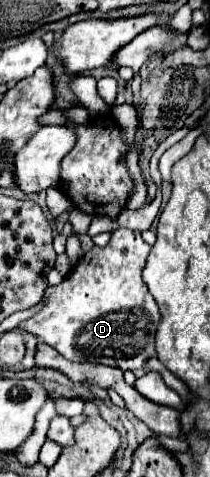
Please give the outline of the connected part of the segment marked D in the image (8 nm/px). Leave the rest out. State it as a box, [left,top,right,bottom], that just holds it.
[19,228,161,370]

